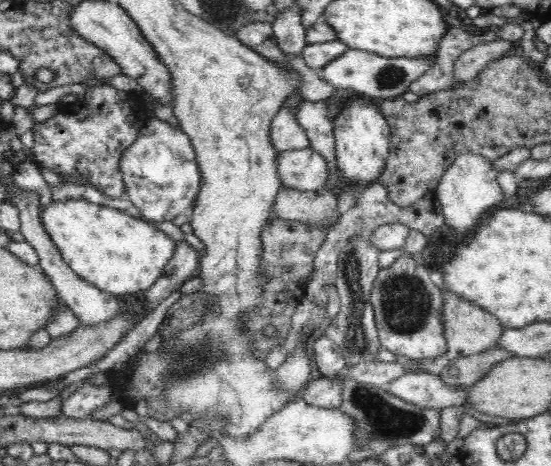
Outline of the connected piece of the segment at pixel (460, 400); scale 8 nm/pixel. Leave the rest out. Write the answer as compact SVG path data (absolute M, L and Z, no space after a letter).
M409 372L389 382L388 391L409 404L423 409L441 410L465 404L467 389L447 385L432 372Z

